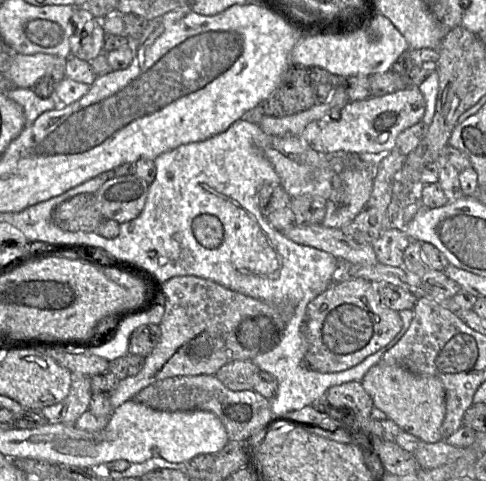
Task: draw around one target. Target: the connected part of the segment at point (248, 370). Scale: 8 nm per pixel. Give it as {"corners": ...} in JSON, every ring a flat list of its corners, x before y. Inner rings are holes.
{"corners":[[251,359,235,360,223,365,215,376,230,390,253,390,259,371]]}

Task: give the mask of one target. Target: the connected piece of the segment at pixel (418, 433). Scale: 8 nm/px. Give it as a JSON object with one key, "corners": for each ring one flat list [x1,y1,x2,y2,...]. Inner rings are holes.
{"corners":[[377,363,367,371,361,384,371,397,373,406,385,413,387,419,392,420,401,430,426,443,435,443,442,439,445,389,439,378,416,374,400,366]]}

